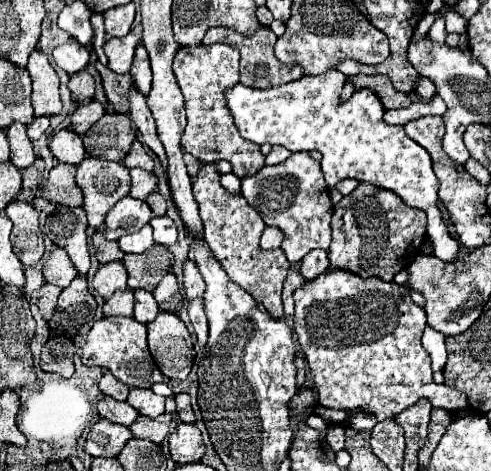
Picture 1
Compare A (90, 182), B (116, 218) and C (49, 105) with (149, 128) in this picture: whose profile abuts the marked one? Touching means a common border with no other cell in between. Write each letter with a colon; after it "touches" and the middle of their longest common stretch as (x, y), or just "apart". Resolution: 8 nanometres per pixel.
A: apart
B: apart
C: apart

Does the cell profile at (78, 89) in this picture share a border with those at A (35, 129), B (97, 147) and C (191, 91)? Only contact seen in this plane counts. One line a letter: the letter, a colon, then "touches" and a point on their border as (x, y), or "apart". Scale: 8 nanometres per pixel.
A: apart
B: apart
C: apart

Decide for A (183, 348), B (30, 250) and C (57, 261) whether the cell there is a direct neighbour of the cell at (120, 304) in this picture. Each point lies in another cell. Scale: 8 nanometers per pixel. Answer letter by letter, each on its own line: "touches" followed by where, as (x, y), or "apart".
A: apart
B: apart
C: apart

